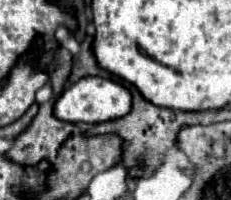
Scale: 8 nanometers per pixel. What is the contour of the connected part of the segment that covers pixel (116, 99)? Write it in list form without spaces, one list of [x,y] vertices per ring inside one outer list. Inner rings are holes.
[[[85,76],[73,86],[65,88],[61,98],[55,102],[55,116],[65,122],[85,122],[85,124],[99,124],[101,120],[115,120],[117,116],[125,116],[129,112],[129,104],[133,104],[131,92],[111,80],[111,78],[99,78],[99,76]]]

